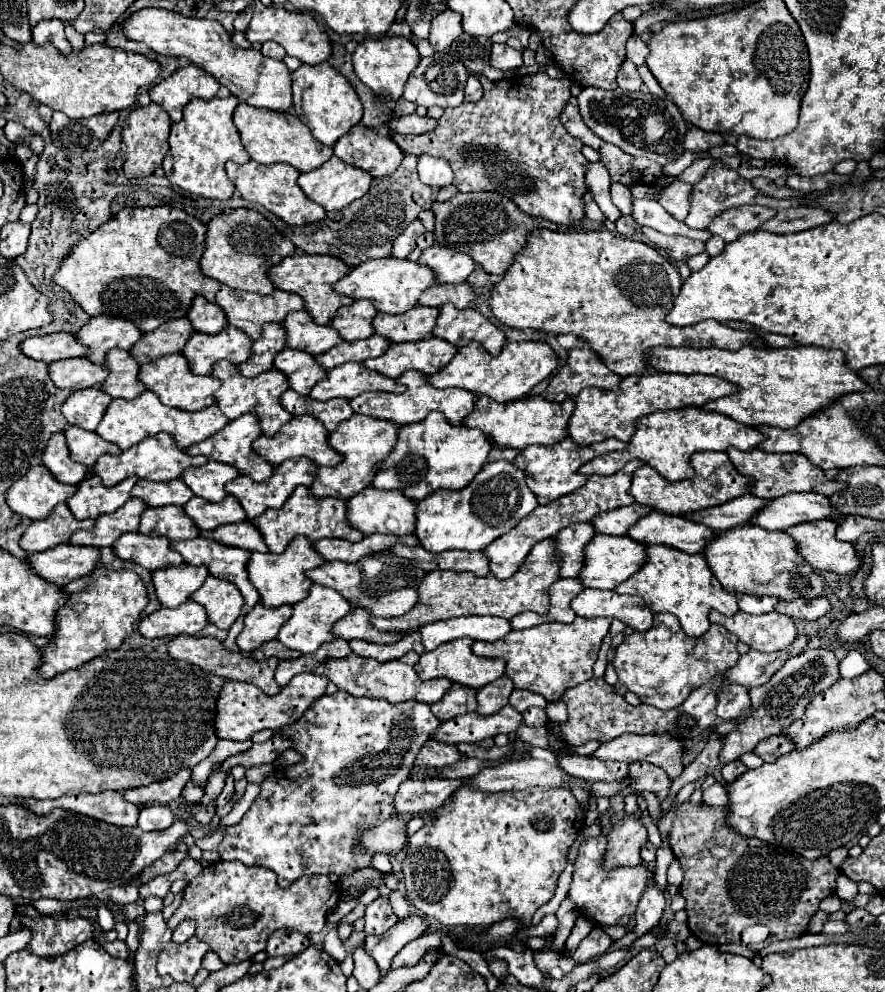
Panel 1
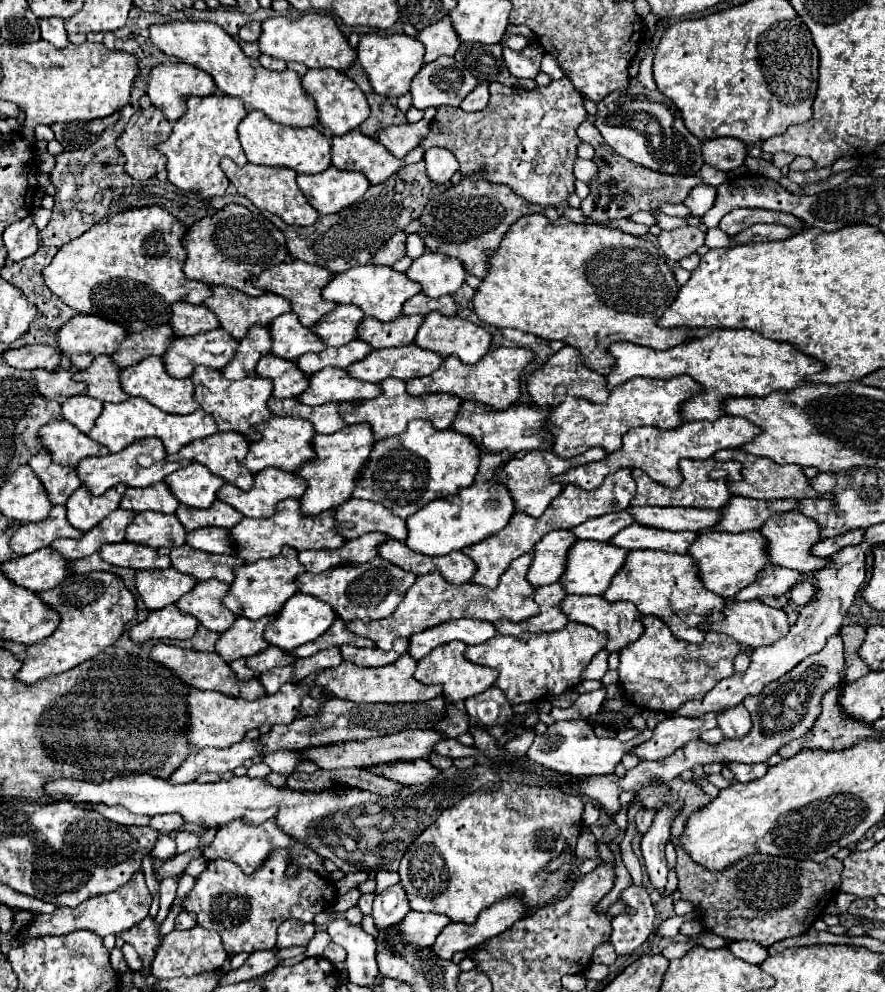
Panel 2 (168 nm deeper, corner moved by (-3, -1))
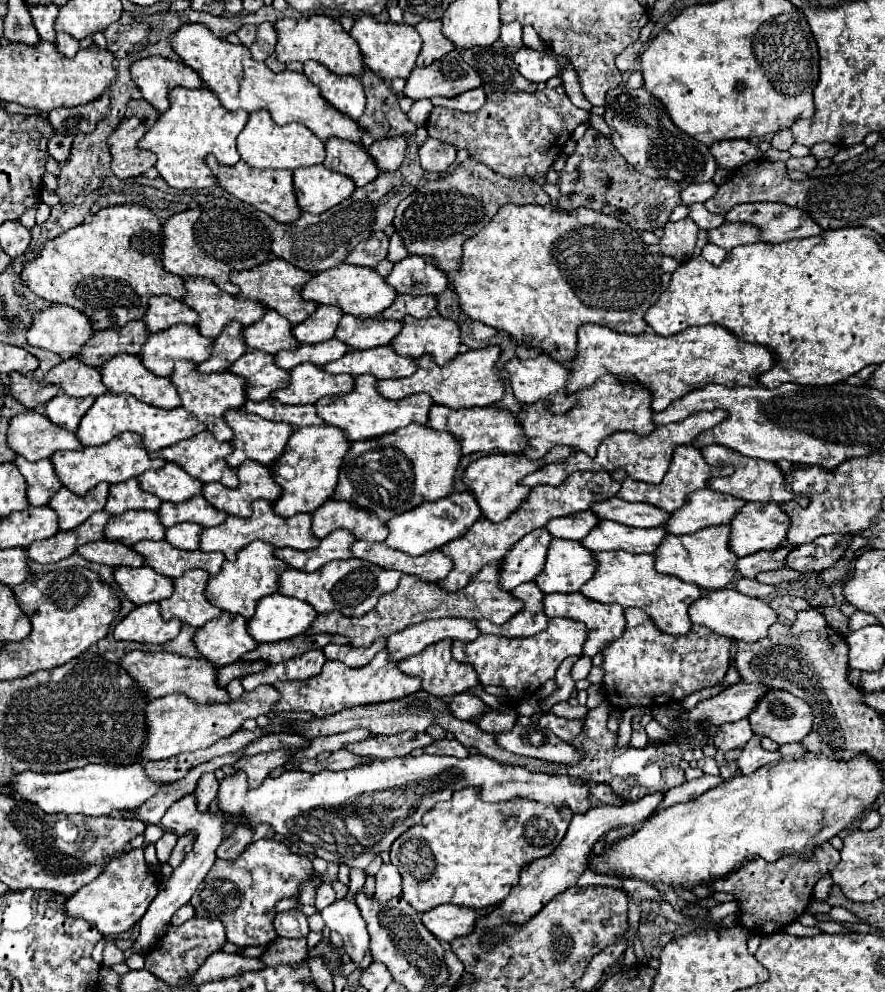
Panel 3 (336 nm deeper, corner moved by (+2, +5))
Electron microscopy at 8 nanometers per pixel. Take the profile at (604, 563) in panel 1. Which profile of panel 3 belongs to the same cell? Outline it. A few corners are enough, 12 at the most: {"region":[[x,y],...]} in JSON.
{"region":[[552,538],[534,582],[544,594],[578,592],[596,562],[580,542]]}

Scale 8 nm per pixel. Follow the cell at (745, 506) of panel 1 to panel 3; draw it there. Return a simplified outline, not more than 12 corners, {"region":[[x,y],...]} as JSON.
{"region":[[616,496],[590,506],[600,520],[664,526],[670,514]]}

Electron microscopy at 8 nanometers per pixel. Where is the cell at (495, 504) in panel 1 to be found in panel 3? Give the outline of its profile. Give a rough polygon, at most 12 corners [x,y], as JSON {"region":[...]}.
{"region":[[472,492],[426,502],[388,526],[390,548],[420,556],[482,516]]}

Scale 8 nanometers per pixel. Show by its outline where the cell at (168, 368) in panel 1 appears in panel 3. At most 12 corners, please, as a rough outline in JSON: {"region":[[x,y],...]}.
{"region":[[138,356],[100,366],[110,394],[128,392],[156,408],[178,408],[170,378],[154,376]]}

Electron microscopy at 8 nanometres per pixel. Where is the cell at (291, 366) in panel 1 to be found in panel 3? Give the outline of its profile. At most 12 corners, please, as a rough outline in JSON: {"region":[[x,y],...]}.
{"region":[[258,350],[228,372],[246,380],[246,398],[262,402],[286,388],[290,372]]}

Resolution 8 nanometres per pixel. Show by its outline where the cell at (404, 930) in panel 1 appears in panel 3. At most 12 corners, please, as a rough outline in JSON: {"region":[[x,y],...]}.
{"region":[[440,904],[422,924],[444,942],[466,936],[498,904],[474,912]]}

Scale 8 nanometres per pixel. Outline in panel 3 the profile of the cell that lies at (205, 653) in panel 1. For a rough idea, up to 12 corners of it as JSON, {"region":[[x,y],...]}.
{"region":[[128,652],[118,664],[146,698],[230,702],[204,658]]}

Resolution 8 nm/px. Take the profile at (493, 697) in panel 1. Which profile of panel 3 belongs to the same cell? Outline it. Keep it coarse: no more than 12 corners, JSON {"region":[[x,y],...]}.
{"region":[[464,692],[448,702],[452,716],[472,720],[486,710],[478,696]]}

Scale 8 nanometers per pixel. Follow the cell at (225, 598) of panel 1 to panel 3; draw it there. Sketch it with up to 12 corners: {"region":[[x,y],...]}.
{"region":[[190,570],[174,580],[160,602],[162,620],[194,628],[218,618],[204,596],[208,572]]}

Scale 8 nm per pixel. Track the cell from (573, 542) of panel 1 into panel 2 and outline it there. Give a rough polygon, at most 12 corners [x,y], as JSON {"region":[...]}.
{"region":[[553,530],[535,546],[527,572],[533,586],[557,582],[577,542]]}

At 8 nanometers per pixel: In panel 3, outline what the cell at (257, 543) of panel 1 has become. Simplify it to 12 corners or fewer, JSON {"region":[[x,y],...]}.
{"region":[[182,522],[166,528],[164,540],[196,550],[202,526]]}

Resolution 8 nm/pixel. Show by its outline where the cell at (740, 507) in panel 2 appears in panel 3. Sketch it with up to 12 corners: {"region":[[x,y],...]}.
{"region":[[704,488],[670,514],[670,534],[730,524],[744,506]]}

